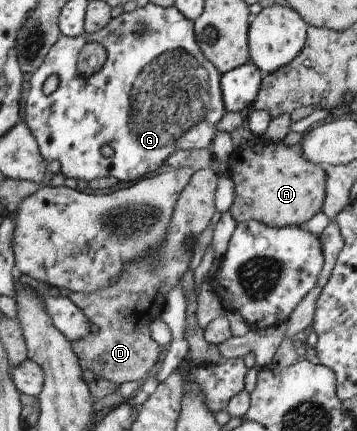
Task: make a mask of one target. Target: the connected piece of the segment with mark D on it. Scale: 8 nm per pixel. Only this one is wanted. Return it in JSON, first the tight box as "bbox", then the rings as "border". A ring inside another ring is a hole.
{"bbox":[70,167,217,385],"border":[[[213,167],[194,171],[171,209],[166,242],[162,242],[162,246],[158,246],[158,250],[154,252],[156,258],[142,258],[142,262],[124,266],[122,274],[118,274],[116,282],[112,282],[110,286],[94,290],[94,294],[72,298],[73,303],[98,330],[94,336],[86,336],[78,342],[70,343],[82,371],[88,369],[94,377],[117,385],[121,382],[137,382],[153,369],[152,366],[158,362],[161,347],[150,338],[148,326],[162,312],[164,295],[176,286],[178,278],[184,274],[190,262],[190,240],[196,238],[217,217],[215,190],[216,175]],[[154,260],[158,260],[156,266],[152,264]]]}

